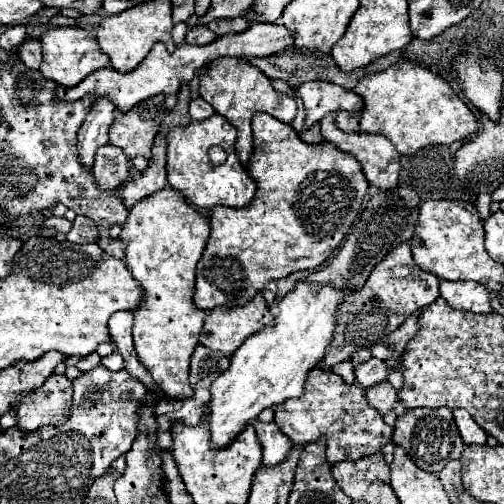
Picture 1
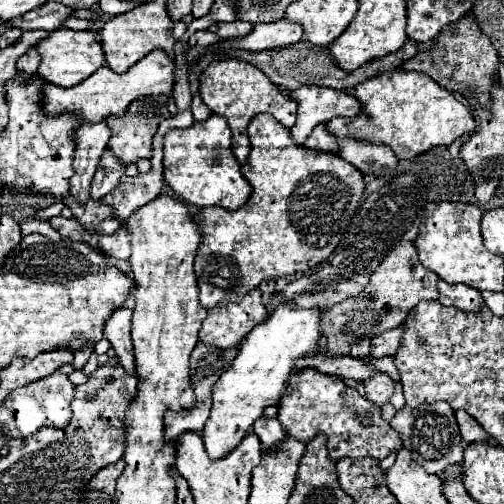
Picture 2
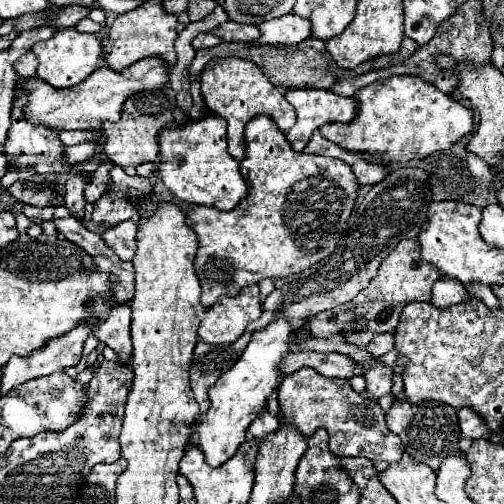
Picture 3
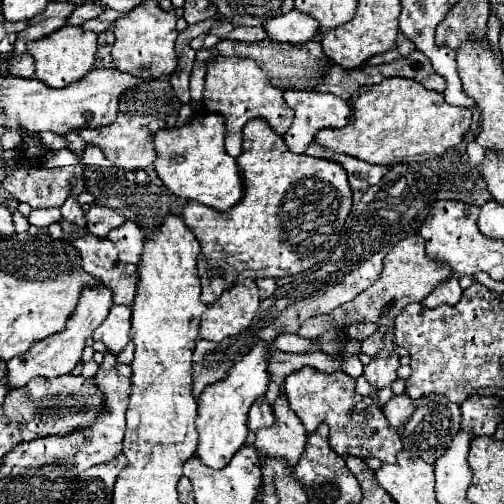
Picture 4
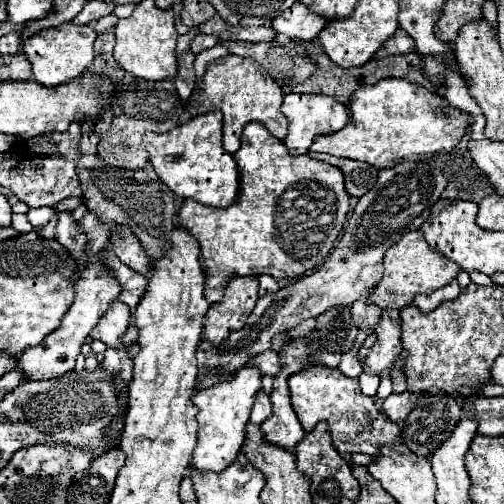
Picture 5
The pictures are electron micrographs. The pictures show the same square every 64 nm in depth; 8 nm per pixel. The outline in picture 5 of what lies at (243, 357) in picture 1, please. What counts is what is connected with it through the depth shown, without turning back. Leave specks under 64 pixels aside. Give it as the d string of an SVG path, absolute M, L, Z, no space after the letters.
M244 366L236 372L234 380L218 382L192 396L192 404L198 408L198 414L196 414L198 444L192 454L190 468L198 470L198 472L222 472L236 460L236 456L240 454L240 448L244 444L246 424L248 424L250 410L252 410L252 400L260 388L262 388L260 372L252 366Z

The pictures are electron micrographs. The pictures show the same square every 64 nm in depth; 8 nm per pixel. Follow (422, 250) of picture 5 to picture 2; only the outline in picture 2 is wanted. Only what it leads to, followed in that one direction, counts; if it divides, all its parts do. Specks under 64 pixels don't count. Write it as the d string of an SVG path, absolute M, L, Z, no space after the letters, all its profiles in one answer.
M400 242L376 268L370 276L368 288L364 288L358 296L344 300L336 308L324 310L320 320L320 334L328 338L328 350L332 356L346 356L350 352L350 344L368 336L374 338L386 330L398 328L406 314L422 300L436 300L436 282L438 276L424 268L418 260L418 252L414 242Z

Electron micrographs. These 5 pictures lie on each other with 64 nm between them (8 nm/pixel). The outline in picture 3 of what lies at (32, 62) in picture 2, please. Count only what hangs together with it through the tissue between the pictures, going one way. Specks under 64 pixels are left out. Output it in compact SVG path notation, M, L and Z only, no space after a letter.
M32 52L20 56L16 62L14 62L14 72L20 76L20 78L34 78L36 76L36 56Z

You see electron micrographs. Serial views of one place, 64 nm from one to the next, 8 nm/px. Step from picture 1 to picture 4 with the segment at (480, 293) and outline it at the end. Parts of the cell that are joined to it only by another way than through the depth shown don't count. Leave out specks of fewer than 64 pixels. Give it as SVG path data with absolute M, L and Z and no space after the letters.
M450 276L444 284L440 284L438 288L434 288L434 292L428 294L422 300L422 304L426 308L436 308L440 304L458 304L460 296L462 296L462 288L458 284L458 278L456 276Z

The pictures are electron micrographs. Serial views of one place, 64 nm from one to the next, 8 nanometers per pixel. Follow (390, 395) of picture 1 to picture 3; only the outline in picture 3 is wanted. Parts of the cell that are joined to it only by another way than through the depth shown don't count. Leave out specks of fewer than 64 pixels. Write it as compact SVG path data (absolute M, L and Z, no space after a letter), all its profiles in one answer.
M372 366L364 372L364 378L366 378L366 386L368 386L368 392L374 396L374 398L380 398L384 394L390 394L390 388L392 388L392 376L394 376L394 368L392 366Z

